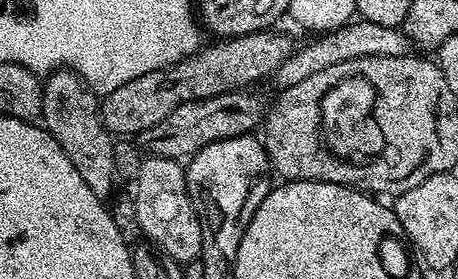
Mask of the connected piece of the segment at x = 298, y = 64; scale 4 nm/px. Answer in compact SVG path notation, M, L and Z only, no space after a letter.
M356 18L344 28L338 28L335 32L325 32L311 38L307 45L296 47L290 58L275 71L274 83L279 83L280 89L289 86L297 86L309 74L318 74L325 70L325 66L337 66L337 62L349 62L353 58L369 58L370 56L388 56L389 58L401 58L410 56L413 45L402 27L390 28L389 26L377 26L377 22L369 22L362 18Z

